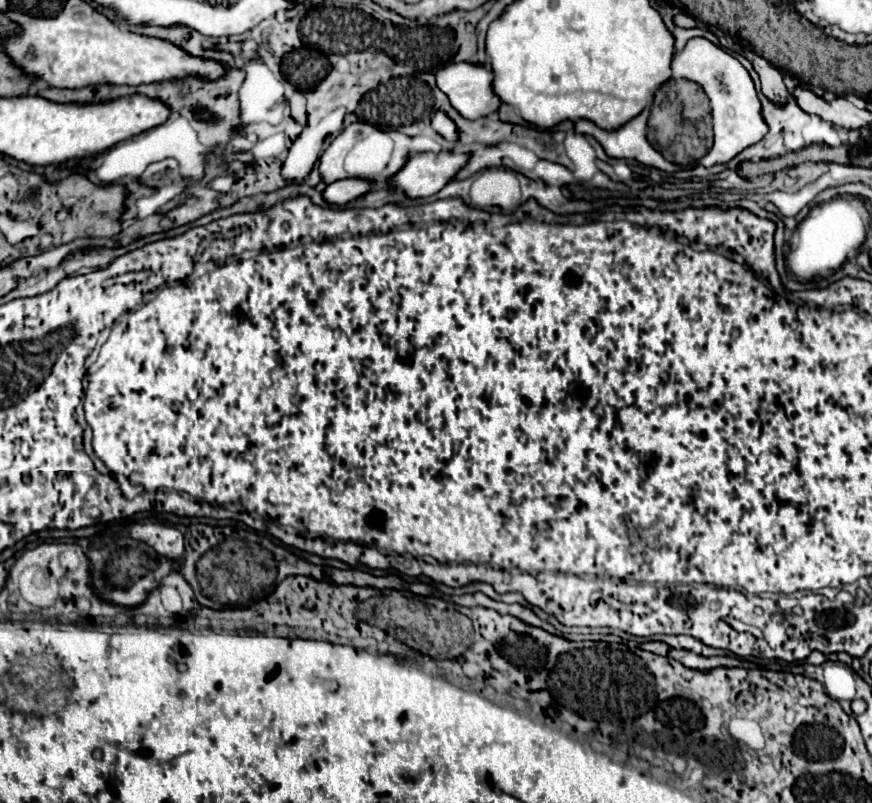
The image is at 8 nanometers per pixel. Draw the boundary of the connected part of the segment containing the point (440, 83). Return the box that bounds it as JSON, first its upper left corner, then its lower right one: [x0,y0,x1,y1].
[436,62,500,120]

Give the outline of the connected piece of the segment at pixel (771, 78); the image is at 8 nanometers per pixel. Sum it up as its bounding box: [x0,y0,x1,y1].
[752,58,788,104]

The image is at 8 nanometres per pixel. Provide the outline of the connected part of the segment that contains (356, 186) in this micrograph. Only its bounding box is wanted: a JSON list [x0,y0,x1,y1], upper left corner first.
[322,178,370,206]

